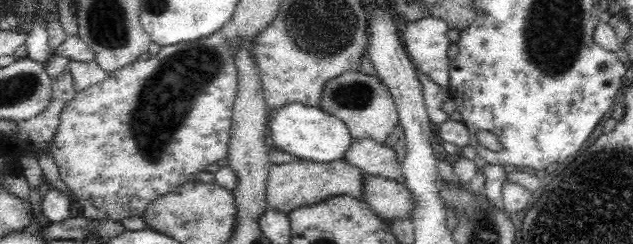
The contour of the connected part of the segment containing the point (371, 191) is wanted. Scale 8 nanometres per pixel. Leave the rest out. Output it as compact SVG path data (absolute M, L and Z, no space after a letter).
M363 174L361 200L365 201L369 208L385 221L394 218L409 219L411 199L401 180Z

